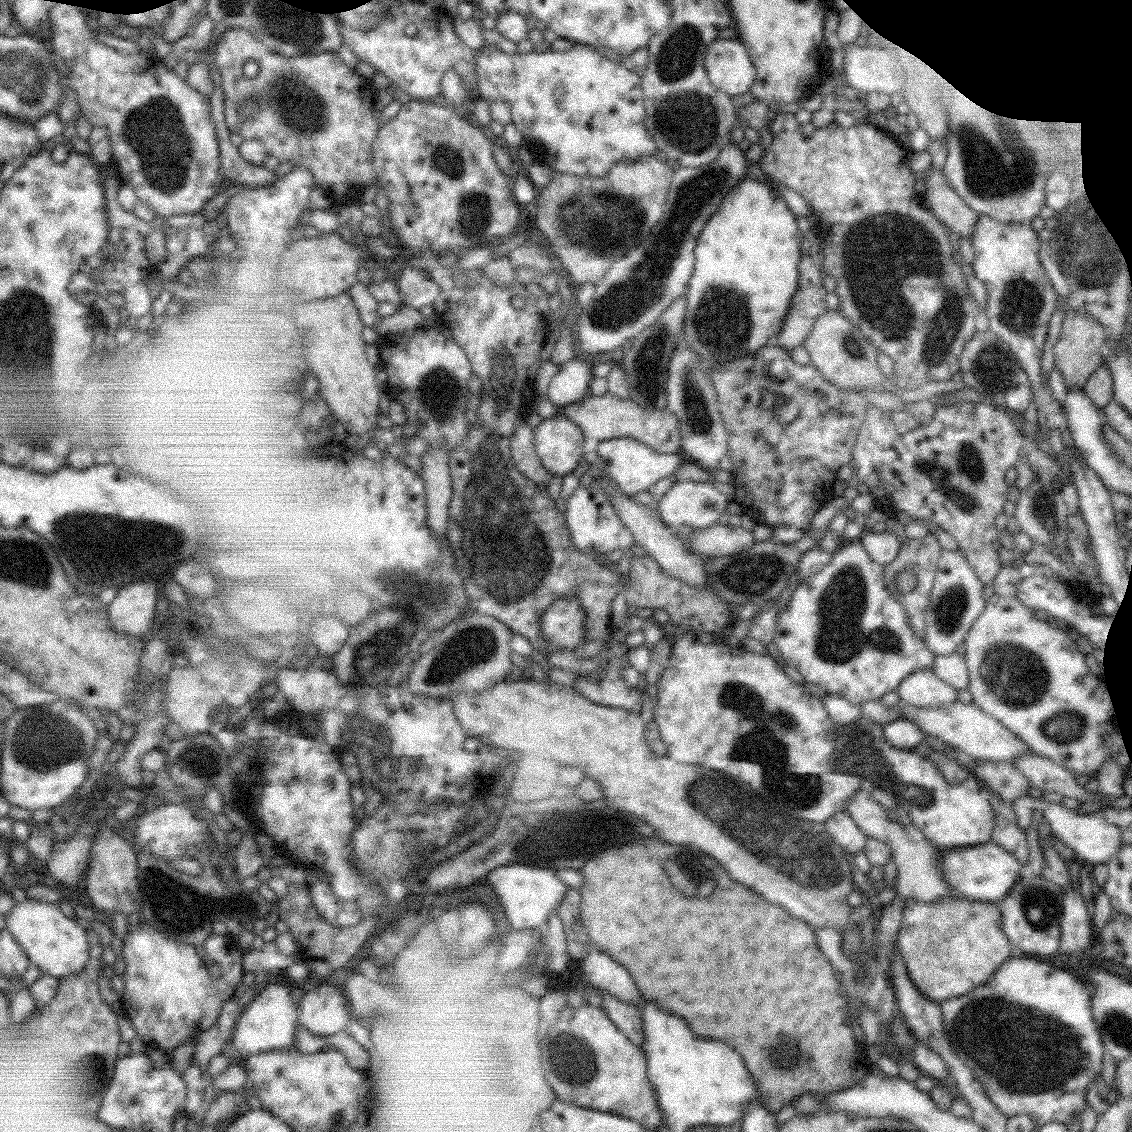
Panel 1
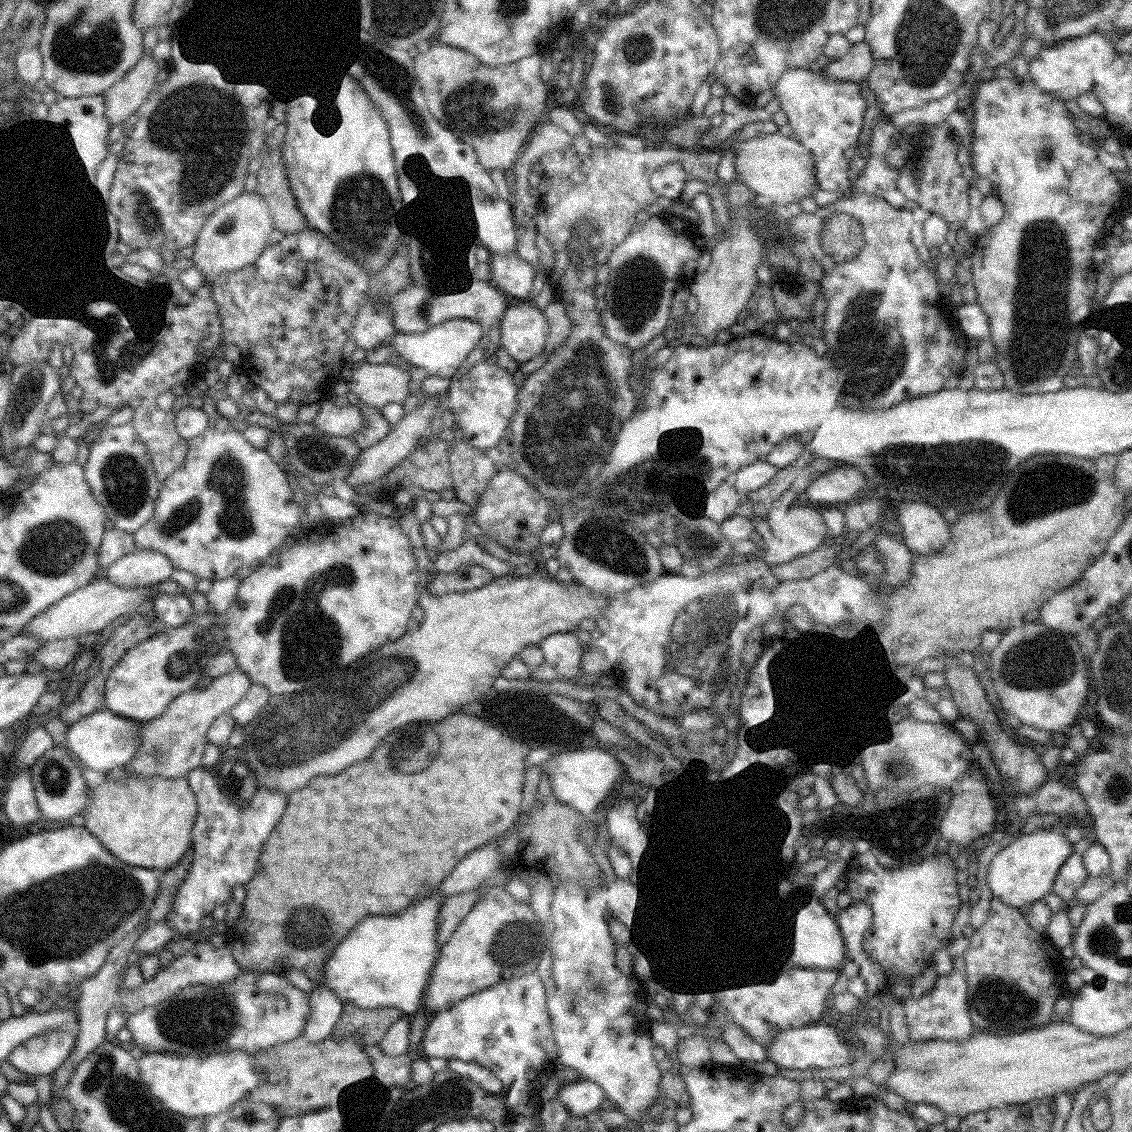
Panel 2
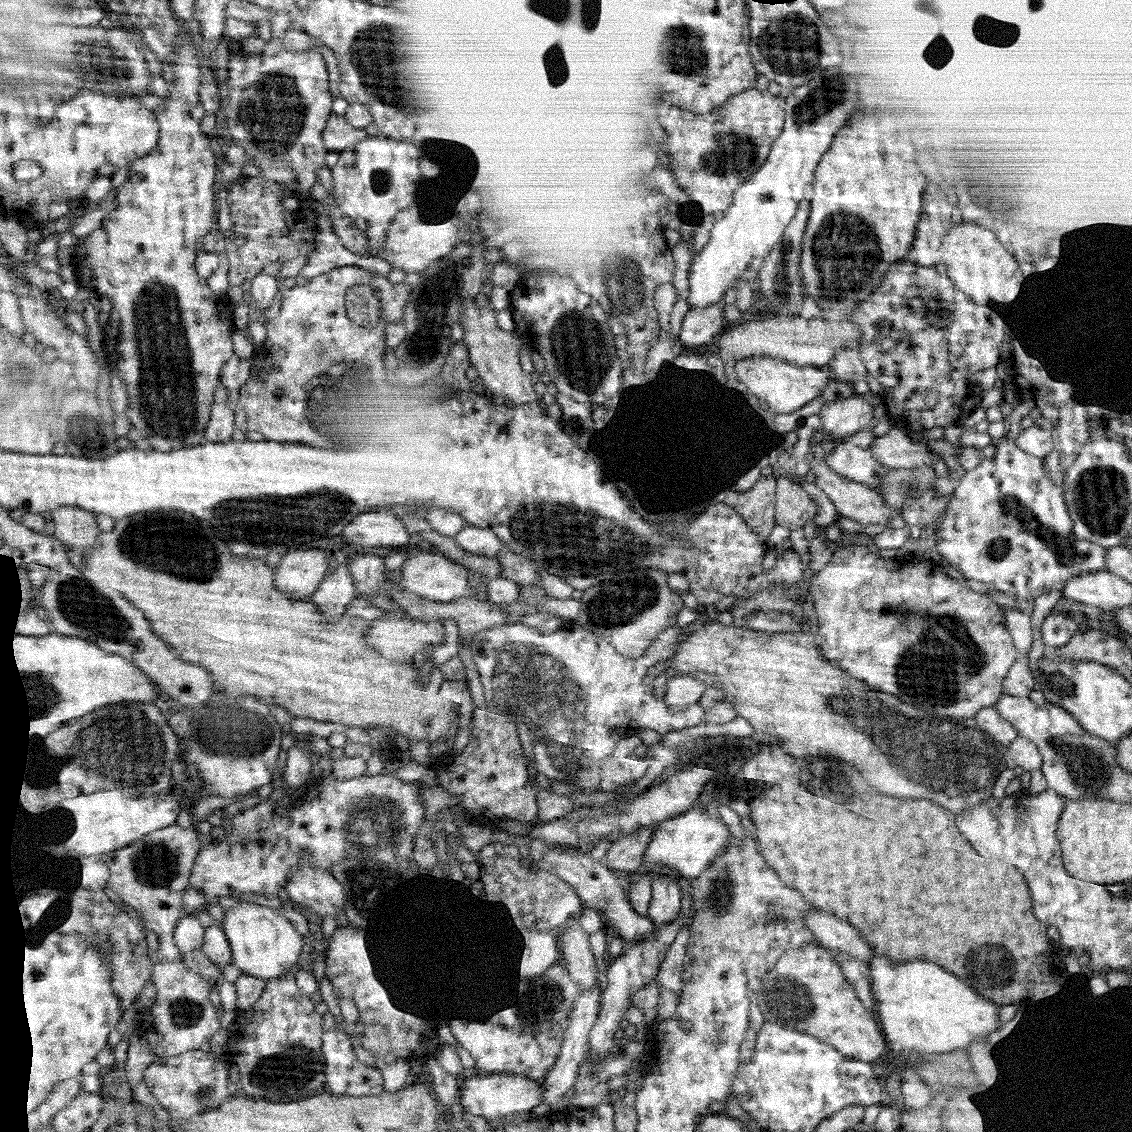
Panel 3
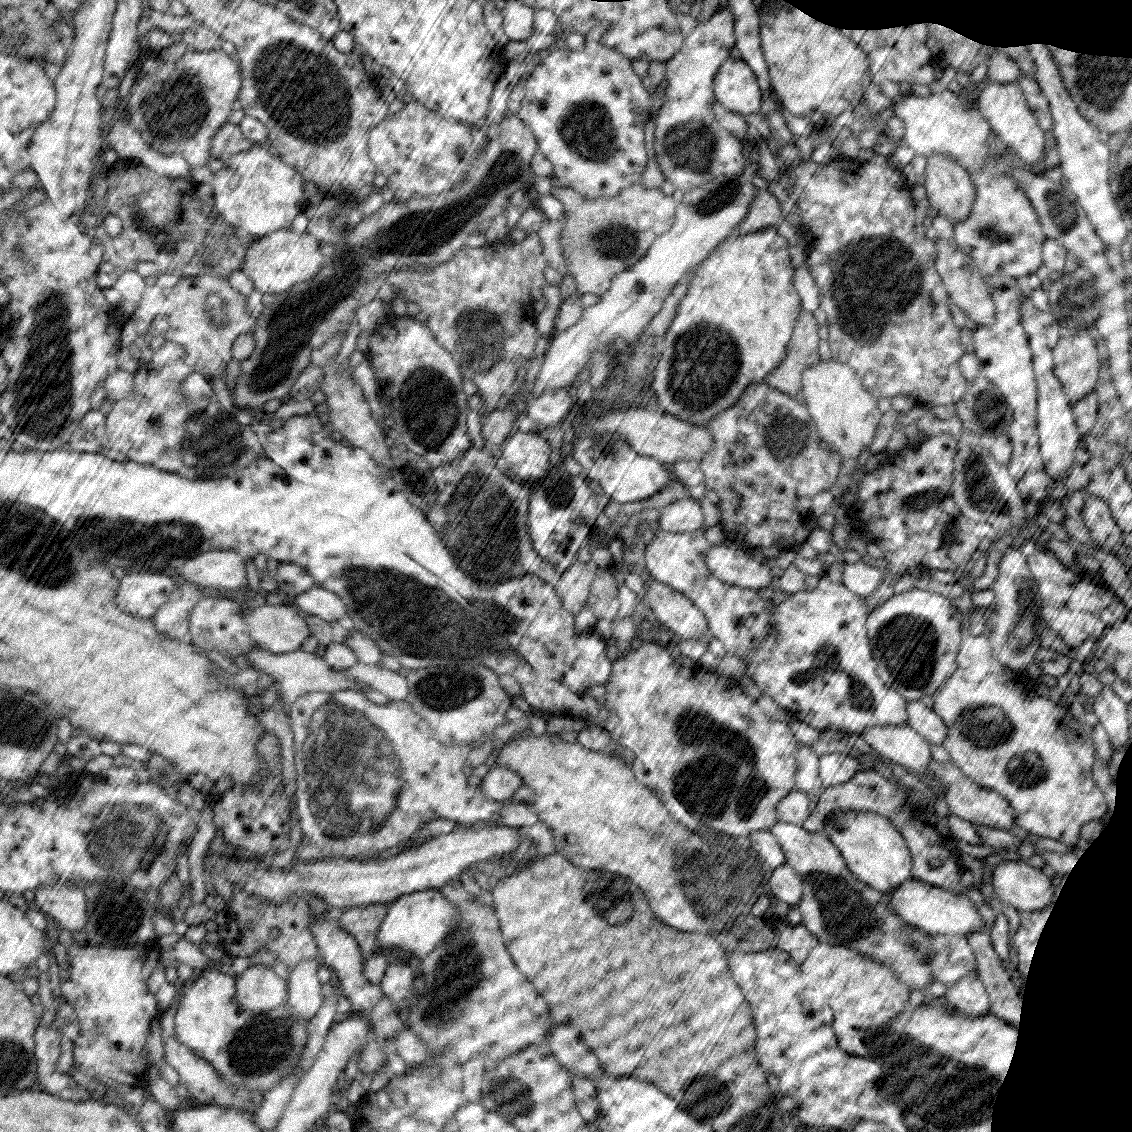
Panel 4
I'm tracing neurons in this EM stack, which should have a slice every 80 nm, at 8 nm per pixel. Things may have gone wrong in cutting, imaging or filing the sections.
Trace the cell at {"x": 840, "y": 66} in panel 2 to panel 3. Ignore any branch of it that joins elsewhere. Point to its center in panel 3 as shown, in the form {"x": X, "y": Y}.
{"x": 340, "y": 135}

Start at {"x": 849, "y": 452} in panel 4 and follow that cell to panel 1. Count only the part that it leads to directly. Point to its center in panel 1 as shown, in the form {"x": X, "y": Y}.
{"x": 835, "y": 346}

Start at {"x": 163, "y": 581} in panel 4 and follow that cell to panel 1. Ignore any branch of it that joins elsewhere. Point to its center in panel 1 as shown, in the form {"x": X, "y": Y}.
{"x": 134, "y": 611}

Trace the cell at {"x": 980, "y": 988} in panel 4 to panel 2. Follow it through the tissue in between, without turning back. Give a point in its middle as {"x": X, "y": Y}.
{"x": 21, "y": 803}

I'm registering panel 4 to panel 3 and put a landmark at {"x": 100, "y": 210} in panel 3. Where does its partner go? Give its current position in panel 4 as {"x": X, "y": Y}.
{"x": 13, "y": 202}

